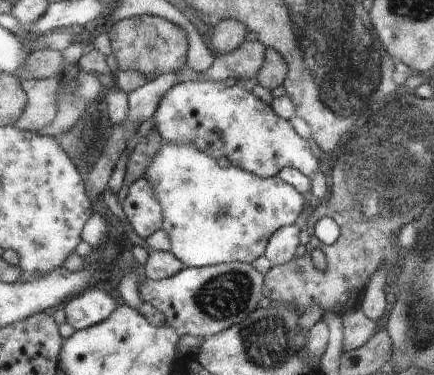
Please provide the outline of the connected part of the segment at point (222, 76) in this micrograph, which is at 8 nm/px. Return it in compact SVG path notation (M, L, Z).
M244 40L232 53L217 54L214 64L203 73L196 73L192 67L187 66L178 72L178 83L194 79L224 82L228 78L246 80L257 78L264 59L267 59L268 45L262 42Z

